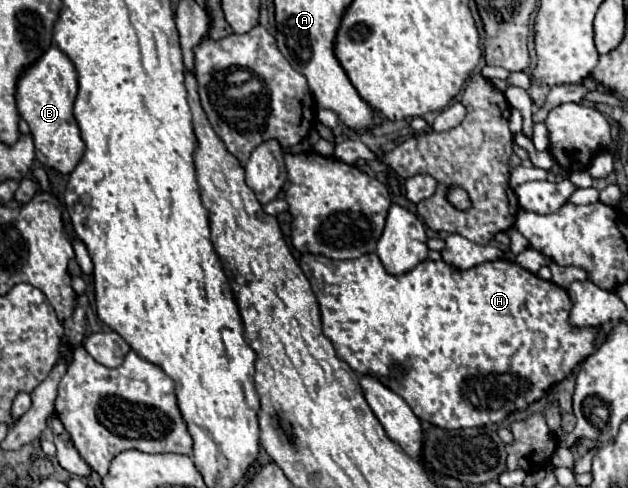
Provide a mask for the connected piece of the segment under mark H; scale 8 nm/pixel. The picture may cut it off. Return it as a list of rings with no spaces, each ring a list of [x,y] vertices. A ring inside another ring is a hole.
[[[304,254],[300,258],[300,268],[306,274],[306,278],[310,280],[312,290],[314,290],[314,294],[318,298],[320,312],[324,316],[324,334],[334,344],[336,354],[344,362],[348,362],[350,368],[356,374],[374,376],[386,388],[390,388],[398,396],[402,396],[408,402],[408,406],[412,408],[412,412],[420,420],[436,424],[440,428],[456,430],[456,428],[474,428],[474,426],[500,424],[502,420],[506,420],[508,414],[512,414],[516,410],[526,410],[532,402],[536,402],[542,396],[546,396],[552,384],[568,378],[572,374],[572,370],[582,360],[586,360],[590,354],[594,354],[594,350],[598,350],[598,346],[594,342],[596,334],[598,334],[598,326],[576,328],[576,326],[570,324],[568,316],[570,316],[570,310],[572,310],[572,298],[568,296],[568,292],[564,288],[556,286],[554,282],[538,278],[536,274],[524,270],[522,266],[518,266],[516,262],[510,262],[510,260],[484,262],[484,264],[472,266],[468,270],[454,268],[454,266],[446,264],[444,260],[436,260],[436,262],[434,260],[424,260],[416,268],[412,268],[410,272],[394,276],[394,274],[388,274],[384,270],[384,266],[382,266],[382,262],[380,262],[380,258],[376,254],[364,254],[362,258],[356,258],[356,260],[330,260],[330,258],[316,256],[316,254]]]

